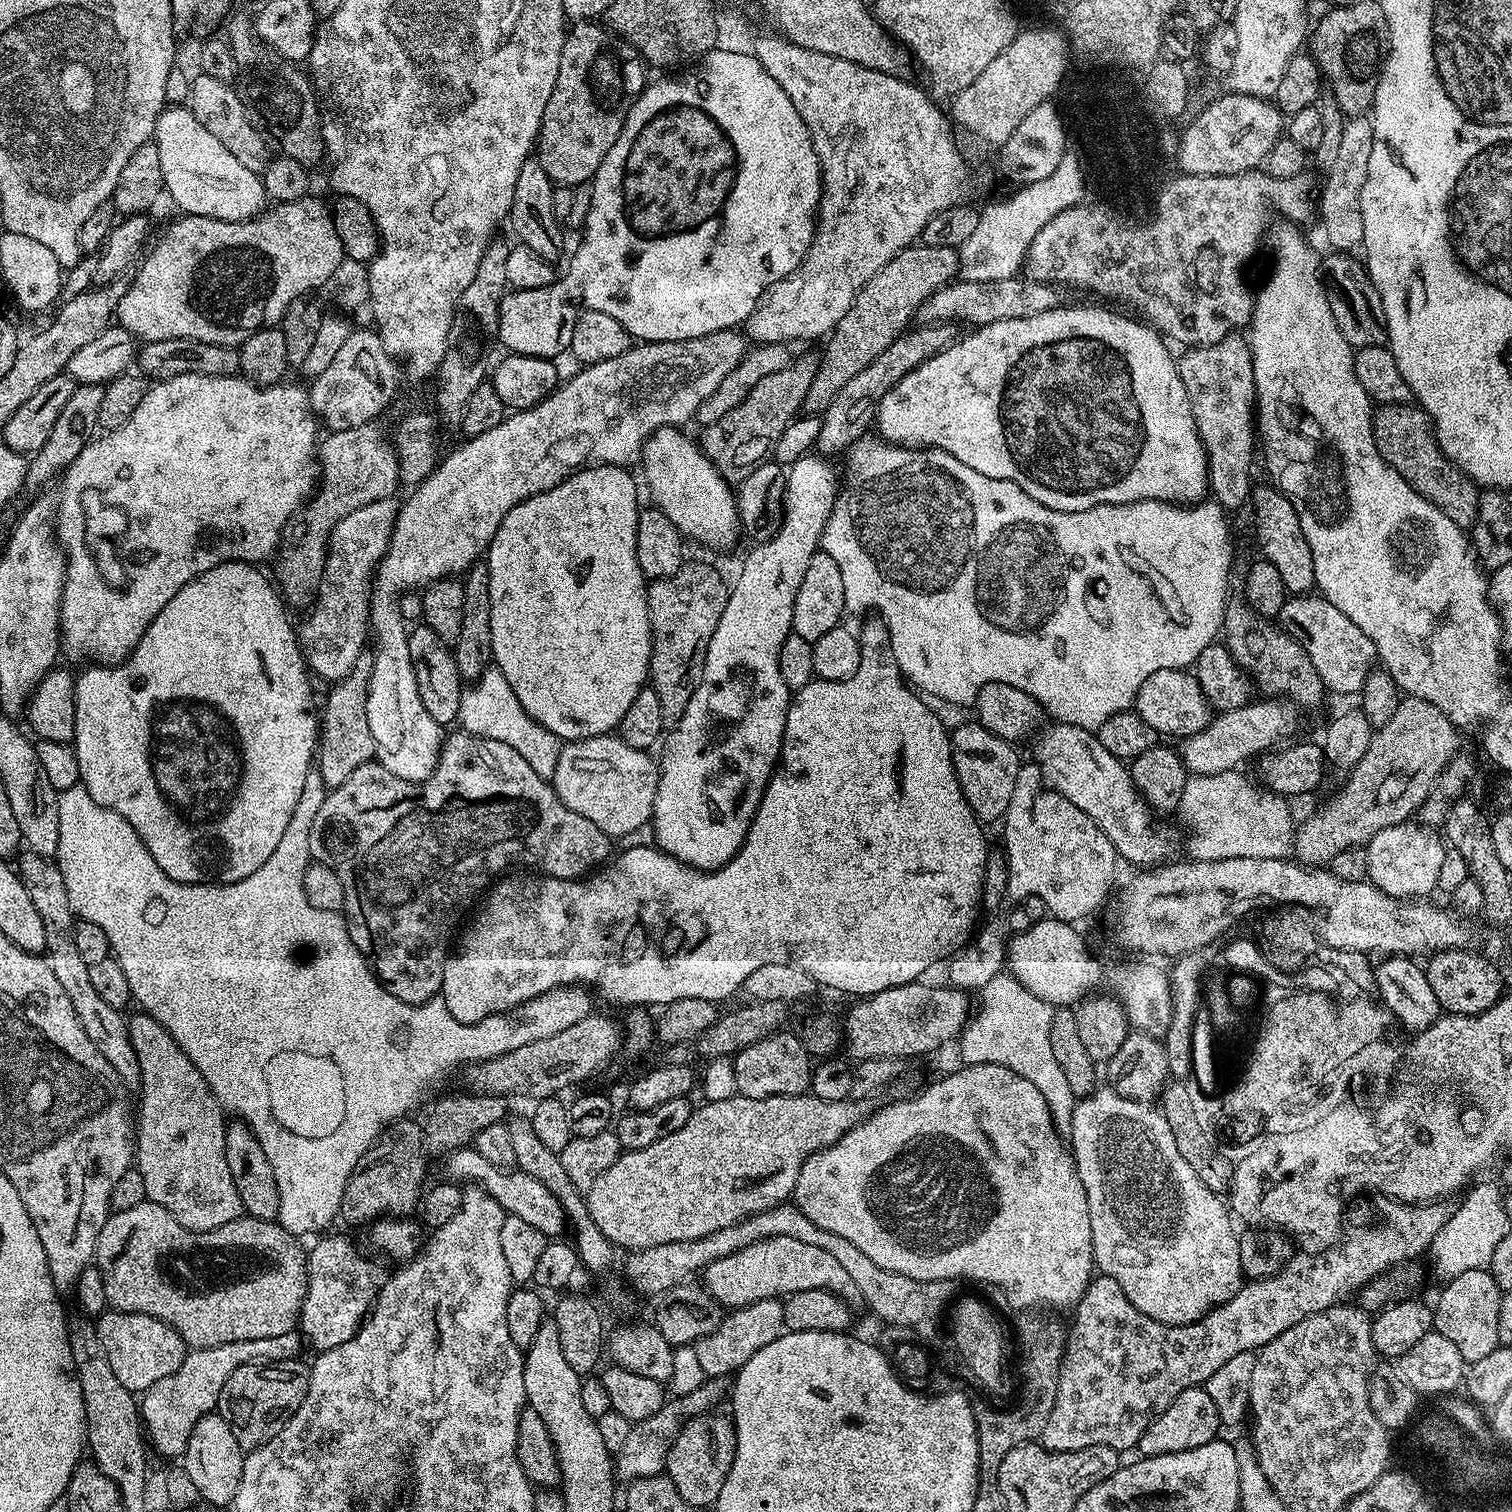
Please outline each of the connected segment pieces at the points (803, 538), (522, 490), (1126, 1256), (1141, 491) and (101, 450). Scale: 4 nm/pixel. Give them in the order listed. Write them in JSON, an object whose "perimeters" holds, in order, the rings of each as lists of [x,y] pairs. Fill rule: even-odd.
{"perimeters":[[[[809,454],[801,460],[796,460],[786,472],[784,481],[784,517],[780,523],[780,528],[774,534],[774,538],[757,543],[756,548],[744,560],[744,565],[740,568],[740,573],[736,576],[736,581],[731,581],[726,610],[722,610],[722,618],[718,618],[718,630],[714,630],[714,638],[710,638],[710,646],[706,650],[704,659],[704,669],[700,675],[700,681],[696,684],[694,694],[690,702],[686,702],[686,710],[682,718],[667,733],[663,741],[664,753],[658,756],[660,766],[660,777],[658,778],[658,792],[654,794],[654,810],[650,827],[654,837],[655,847],[661,852],[670,854],[678,858],[680,864],[688,864],[692,868],[699,868],[702,872],[710,872],[721,868],[726,862],[730,862],[736,856],[736,851],[744,844],[744,835],[748,832],[748,827],[752,825],[754,814],[760,805],[762,794],[766,790],[773,772],[778,767],[780,758],[780,747],[784,741],[784,731],[786,730],[786,718],[788,717],[788,706],[790,703],[790,691],[786,682],[783,681],[779,670],[779,656],[786,642],[789,633],[792,632],[792,619],[794,618],[794,598],[798,598],[798,586],[802,586],[802,577],[806,574],[806,566],[810,566],[810,558],[818,551],[818,541],[824,532],[826,522],[830,518],[832,508],[836,504],[838,495],[838,484],[836,488],[836,472],[831,468],[829,461],[824,458],[817,458]]],[[[736,330],[715,332],[709,336],[683,340],[682,342],[637,343],[635,346],[628,348],[626,354],[618,354],[618,358],[606,358],[606,362],[598,362],[597,364],[581,367],[577,376],[570,377],[566,382],[564,380],[555,391],[549,393],[539,404],[534,405],[532,408],[513,411],[511,414],[505,415],[504,420],[498,422],[498,426],[486,430],[486,434],[467,437],[463,441],[465,444],[458,445],[445,460],[443,457],[433,468],[432,473],[421,484],[415,485],[414,490],[409,491],[412,493],[409,494],[408,501],[399,505],[396,521],[392,527],[392,537],[388,543],[388,553],[380,561],[379,579],[384,579],[386,587],[397,588],[397,593],[403,594],[409,590],[416,590],[421,586],[432,584],[436,580],[456,578],[467,572],[473,564],[477,563],[487,553],[498,526],[502,526],[502,518],[506,518],[506,514],[510,514],[510,510],[514,510],[514,506],[518,506],[523,500],[530,499],[531,496],[537,496],[551,488],[561,487],[567,481],[564,479],[571,472],[578,471],[583,464],[631,465],[631,460],[639,461],[641,459],[644,443],[658,429],[669,426],[684,426],[687,420],[691,421],[695,417],[698,406],[702,406],[702,402],[706,402],[706,398],[710,398],[710,394],[714,394],[718,390],[718,386],[722,386],[722,382],[730,374],[730,370],[737,368],[740,361],[744,359],[746,355],[744,344],[746,345],[745,337]]],[[[1110,1086],[1097,1087],[1092,1095],[1079,1097],[1076,1101],[1072,1115],[1070,1151],[1076,1162],[1078,1178],[1082,1178],[1082,1186],[1086,1190],[1086,1202],[1090,1210],[1092,1258],[1095,1267],[1103,1275],[1114,1278],[1114,1282],[1118,1282],[1118,1286],[1122,1286],[1126,1298],[1130,1298],[1130,1302],[1134,1302],[1134,1306],[1138,1306],[1138,1310],[1142,1310],[1142,1314],[1163,1324],[1173,1323],[1174,1318],[1199,1318],[1204,1315],[1207,1309],[1225,1304],[1230,1298],[1234,1298],[1234,1294],[1238,1294],[1246,1277],[1240,1261],[1240,1236],[1238,1231],[1236,1232],[1235,1226],[1232,1225],[1233,1217],[1230,1215],[1229,1205],[1226,1203],[1225,1197],[1219,1192],[1210,1190],[1210,1186],[1206,1186],[1206,1182],[1202,1182],[1202,1178],[1198,1178],[1198,1174],[1194,1174],[1190,1162],[1186,1162],[1186,1158],[1182,1158],[1182,1154],[1178,1154],[1178,1146],[1174,1143],[1174,1134],[1170,1131],[1170,1122],[1166,1122],[1163,1111],[1159,1107],[1153,1106],[1151,1103],[1143,1104],[1137,1100],[1122,1098],[1122,1094],[1118,1094]]],[[[1061,306],[1046,314],[1034,314],[1034,318],[1010,318],[1010,322],[994,322],[993,324],[977,327],[975,330],[969,331],[972,332],[969,336],[961,335],[956,343],[951,344],[949,348],[942,350],[934,358],[922,362],[922,366],[918,366],[913,372],[906,374],[906,378],[902,378],[902,382],[898,382],[892,387],[884,395],[879,406],[876,407],[875,427],[877,429],[880,427],[881,434],[879,433],[879,435],[889,445],[917,450],[939,450],[950,454],[954,458],[958,458],[958,462],[970,466],[970,470],[978,470],[978,474],[986,474],[986,478],[1002,478],[1006,482],[1014,482],[1018,486],[1022,486],[1022,490],[1026,490],[1026,494],[1030,494],[1030,498],[1034,498],[1034,502],[1042,502],[1042,506],[1046,506],[1050,510],[1077,512],[1078,510],[1090,510],[1094,506],[1102,506],[1103,504],[1129,504],[1130,502],[1142,502],[1143,500],[1167,500],[1181,506],[1191,506],[1203,501],[1210,492],[1208,487],[1208,459],[1204,453],[1202,442],[1198,438],[1198,430],[1194,426],[1194,414],[1190,406],[1190,398],[1186,394],[1186,386],[1180,377],[1177,361],[1174,356],[1172,360],[1171,354],[1168,353],[1167,346],[1169,347],[1169,345],[1166,343],[1165,337],[1161,336],[1155,328],[1147,323],[1139,322],[1134,318],[1131,319],[1126,316],[1118,316],[1114,312],[1106,312],[1102,308],[1067,308],[1067,306]]],[[[178,374],[178,378],[170,378],[170,379],[169,379],[169,380],[157,380],[157,381],[155,381],[155,383],[153,383],[153,384],[152,384],[152,385],[151,385],[151,387],[149,387],[149,388],[148,388],[148,389],[147,389],[147,391],[145,391],[145,394],[144,394],[144,397],[143,397],[143,398],[142,398],[142,402],[138,402],[138,410],[134,410],[134,414],[130,414],[130,418],[129,418],[129,419],[128,419],[128,421],[127,421],[127,422],[126,422],[126,423],[125,423],[125,424],[123,424],[123,425],[122,425],[122,426],[121,426],[121,428],[114,428],[114,429],[111,429],[111,430],[108,430],[108,431],[105,431],[105,432],[104,432],[104,433],[103,433],[103,435],[104,435],[104,437],[102,437],[102,436],[103,436],[103,435],[101,435],[101,436],[100,436],[100,437],[99,437],[99,438],[96,438],[96,439],[93,439],[93,441],[92,441],[92,443],[90,443],[90,444],[87,444],[87,446],[85,446],[85,448],[84,448],[84,449],[83,449],[83,450],[82,450],[82,454],[78,454],[78,458],[74,458],[74,462],[73,462],[73,463],[72,463],[72,464],[71,464],[71,465],[70,465],[70,467],[69,467],[69,468],[68,468],[68,470],[67,470],[67,472],[65,472],[65,473],[63,473],[63,476],[62,476],[62,481],[63,481],[63,480],[64,480],[64,485],[62,485],[62,486],[61,486],[61,488],[60,488],[60,504],[59,504],[59,500],[58,500],[58,503],[57,503],[57,504],[56,504],[56,505],[55,505],[55,508],[54,508],[54,519],[55,519],[55,521],[56,521],[56,541],[58,541],[58,543],[60,543],[60,546],[61,546],[61,548],[63,548],[63,550],[64,550],[64,555],[65,555],[65,557],[66,557],[66,559],[67,559],[67,562],[68,562],[68,576],[67,576],[67,578],[65,578],[65,579],[64,579],[64,593],[63,593],[63,594],[62,594],[62,602],[61,602],[61,603],[60,603],[60,634],[61,634],[61,637],[62,637],[62,652],[63,652],[63,655],[64,655],[64,656],[65,656],[65,657],[67,657],[67,656],[69,656],[69,658],[70,658],[70,659],[72,659],[72,660],[80,660],[80,659],[84,659],[84,660],[88,660],[88,661],[84,661],[84,662],[95,662],[95,663],[96,663],[96,664],[97,664],[97,665],[100,665],[100,666],[115,666],[115,665],[117,665],[117,664],[119,664],[119,663],[121,663],[121,662],[123,662],[123,661],[125,661],[125,660],[127,660],[127,659],[128,659],[128,657],[129,657],[129,656],[131,656],[131,655],[132,655],[132,651],[134,651],[134,649],[136,649],[136,647],[137,647],[137,646],[138,646],[138,642],[139,642],[139,641],[140,641],[140,640],[141,640],[141,639],[142,639],[142,637],[143,637],[143,636],[144,636],[144,635],[145,635],[145,634],[146,634],[146,630],[147,630],[147,629],[148,629],[148,627],[149,627],[149,626],[150,626],[150,622],[154,622],[154,618],[155,618],[155,617],[156,617],[156,615],[157,615],[157,614],[158,614],[158,613],[159,613],[159,612],[161,612],[161,611],[162,611],[162,609],[163,609],[163,608],[164,608],[164,607],[165,607],[165,606],[166,606],[166,602],[170,602],[170,598],[174,598],[174,594],[178,594],[178,590],[182,590],[182,586],[186,586],[186,585],[187,585],[187,584],[188,584],[188,583],[190,583],[190,582],[191,582],[191,581],[192,581],[192,580],[193,580],[193,579],[194,579],[194,577],[195,577],[195,576],[201,576],[201,575],[202,575],[202,574],[206,574],[206,570],[214,570],[214,566],[218,566],[218,565],[219,565],[219,564],[225,564],[225,563],[226,563],[226,562],[230,562],[230,561],[231,561],[231,560],[241,560],[241,561],[242,561],[242,562],[243,562],[243,563],[244,563],[244,564],[255,564],[255,565],[259,565],[259,564],[260,564],[260,563],[261,563],[261,561],[260,561],[260,560],[264,560],[264,559],[266,559],[266,558],[267,558],[267,556],[272,556],[272,555],[274,555],[274,556],[273,556],[273,557],[275,557],[275,556],[276,556],[276,555],[277,555],[277,552],[276,552],[276,547],[278,547],[278,546],[279,546],[279,544],[280,544],[280,535],[282,535],[282,534],[283,534],[283,532],[284,532],[284,527],[286,527],[286,526],[287,526],[287,524],[288,524],[288,519],[290,519],[290,518],[291,518],[291,516],[292,516],[292,515],[294,515],[294,514],[295,514],[295,512],[296,512],[296,511],[298,511],[298,510],[299,510],[299,508],[301,508],[301,509],[303,509],[303,508],[304,508],[304,507],[305,507],[305,504],[306,504],[306,501],[307,501],[307,500],[308,500],[308,499],[309,499],[309,497],[311,497],[311,496],[312,496],[312,495],[313,495],[313,493],[315,493],[315,491],[316,491],[316,489],[317,489],[317,487],[318,487],[318,435],[317,435],[317,436],[316,436],[316,424],[317,424],[317,428],[318,428],[318,422],[317,422],[317,419],[316,419],[316,416],[315,416],[315,413],[314,413],[314,412],[312,412],[312,410],[311,410],[311,408],[310,408],[310,407],[309,407],[309,405],[308,405],[308,388],[307,388],[307,387],[305,387],[305,385],[303,385],[303,386],[302,386],[302,385],[300,385],[300,384],[288,384],[288,383],[289,383],[289,382],[284,382],[284,383],[279,383],[279,384],[266,384],[266,385],[263,385],[263,386],[261,386],[261,385],[259,385],[259,384],[254,384],[254,383],[252,383],[252,381],[251,381],[251,380],[249,380],[249,379],[247,379],[247,378],[245,378],[245,377],[244,377],[244,376],[243,376],[243,375],[240,375],[240,374],[237,374],[237,375],[235,375],[235,376],[203,376],[203,375],[202,375],[202,374]]]]}

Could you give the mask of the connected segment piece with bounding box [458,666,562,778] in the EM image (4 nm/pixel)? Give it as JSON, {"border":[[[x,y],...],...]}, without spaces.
{"border":[[[495,666],[485,668],[475,682],[465,687],[460,703],[458,724],[463,731],[475,736],[494,738],[498,742],[506,742],[510,746],[519,748],[526,762],[534,766],[538,775],[551,778],[554,774],[562,741],[524,713],[520,703],[513,697],[512,687],[506,682],[500,668]]]}

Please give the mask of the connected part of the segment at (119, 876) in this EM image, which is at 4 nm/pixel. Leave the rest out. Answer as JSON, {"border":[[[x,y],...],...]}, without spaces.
{"border":[[[313,770],[313,771],[310,771],[310,772],[308,772],[308,773],[307,773],[307,774],[306,774],[306,783],[305,783],[305,784],[304,784],[304,785],[302,785],[302,794],[301,794],[301,796],[299,796],[299,798],[298,798],[298,806],[294,806],[294,814],[290,814],[290,823],[288,823],[288,825],[287,825],[287,826],[286,826],[286,831],[285,831],[285,832],[283,832],[283,834],[282,834],[282,839],[280,839],[280,840],[279,840],[279,841],[278,841],[278,844],[279,844],[279,846],[278,846],[278,848],[277,848],[277,849],[276,849],[276,850],[274,850],[274,854],[273,854],[273,855],[272,855],[272,857],[270,857],[270,858],[266,858],[266,862],[262,862],[262,866],[258,866],[258,870],[254,870],[254,874],[250,874],[250,875],[249,875],[249,876],[247,876],[247,877],[246,877],[246,878],[242,878],[242,879],[241,879],[241,880],[239,880],[239,881],[238,881],[238,882],[230,882],[230,883],[229,883],[229,884],[183,884],[183,883],[182,883],[182,882],[174,882],[174,878],[170,878],[170,877],[169,877],[169,876],[167,876],[167,874],[165,874],[165,873],[164,873],[164,872],[163,872],[163,871],[162,871],[162,870],[161,870],[161,868],[160,868],[160,867],[159,867],[159,866],[158,866],[158,862],[154,862],[154,858],[150,858],[150,850],[146,850],[146,846],[145,846],[145,845],[144,845],[144,843],[143,843],[143,842],[142,842],[142,838],[138,838],[138,834],[137,834],[137,833],[136,833],[136,831],[135,831],[135,830],[134,830],[134,826],[130,826],[130,822],[126,822],[126,818],[122,818],[122,814],[114,814],[114,810],[110,810],[110,809],[109,809],[109,808],[103,808],[103,807],[102,807],[102,806],[98,806],[98,802],[94,802],[94,798],[90,798],[90,794],[89,794],[89,793],[88,793],[88,792],[87,792],[87,791],[86,791],[86,790],[85,790],[85,789],[84,789],[84,786],[83,786],[83,784],[81,784],[81,783],[79,783],[79,784],[75,784],[75,785],[74,785],[74,786],[70,786],[70,790],[66,790],[66,791],[65,791],[65,792],[62,792],[62,793],[59,793],[59,796],[58,796],[58,798],[57,798],[57,802],[58,802],[58,819],[59,819],[59,835],[58,835],[58,846],[57,846],[57,852],[56,852],[56,854],[55,854],[55,857],[54,857],[54,859],[55,859],[55,861],[56,861],[56,863],[57,863],[57,864],[59,864],[59,865],[60,865],[60,869],[61,869],[61,870],[62,870],[62,882],[66,882],[66,894],[67,894],[67,895],[68,895],[68,897],[69,897],[69,898],[70,898],[70,906],[71,906],[71,907],[72,907],[72,910],[73,910],[73,912],[75,912],[75,913],[76,913],[76,915],[77,915],[77,917],[79,917],[79,919],[81,919],[81,920],[85,920],[85,921],[86,921],[86,922],[94,922],[94,926],[102,926],[102,931],[103,931],[103,932],[105,932],[105,933],[106,933],[106,938],[110,938],[110,946],[111,946],[111,947],[112,947],[112,951],[111,951],[111,955],[112,955],[112,956],[113,956],[113,957],[114,957],[114,959],[116,959],[116,960],[117,960],[117,962],[118,962],[118,963],[120,963],[120,965],[121,965],[121,966],[122,966],[122,974],[126,974],[126,982],[127,982],[127,983],[128,983],[128,985],[129,985],[129,986],[130,986],[130,990],[131,990],[131,991],[132,991],[132,998],[133,998],[133,1001],[135,1001],[135,1003],[136,1003],[136,1004],[137,1004],[137,1005],[138,1005],[138,1004],[139,1004],[139,1003],[140,1003],[140,1005],[139,1005],[139,1007],[140,1007],[140,1008],[141,1008],[141,1009],[143,1009],[143,1011],[145,1011],[145,1012],[147,1012],[147,1013],[148,1013],[148,1015],[150,1015],[150,1016],[152,1016],[152,1017],[154,1017],[154,1019],[155,1019],[155,1020],[157,1020],[157,1021],[158,1021],[158,1022],[162,1022],[162,1026],[166,1026],[166,1030],[167,1030],[167,1031],[168,1031],[168,1033],[170,1033],[170,1034],[171,1034],[171,1036],[172,1036],[172,1037],[173,1037],[173,1038],[174,1038],[174,1042],[178,1042],[178,1046],[179,1046],[179,1047],[180,1047],[180,1049],[181,1049],[181,1050],[182,1050],[182,1051],[183,1051],[183,1052],[185,1052],[185,1054],[186,1054],[186,1055],[187,1055],[187,1056],[188,1056],[188,1057],[189,1057],[189,1058],[190,1058],[190,1062],[194,1062],[194,1066],[198,1066],[198,1070],[199,1070],[199,1071],[200,1071],[200,1073],[201,1073],[201,1074],[202,1074],[202,1078],[206,1078],[206,1082],[207,1082],[207,1083],[208,1083],[208,1085],[209,1085],[209,1086],[210,1086],[210,1090],[211,1090],[211,1091],[212,1091],[212,1093],[214,1093],[214,1094],[215,1094],[215,1095],[216,1095],[216,1100],[217,1100],[217,1102],[218,1102],[218,1103],[219,1103],[219,1104],[220,1104],[220,1106],[221,1106],[221,1108],[223,1108],[223,1109],[225,1109],[225,1110],[227,1110],[227,1111],[228,1111],[228,1112],[229,1112],[229,1113],[232,1113],[232,1112],[236,1112],[236,1113],[232,1113],[232,1114],[235,1114],[235,1115],[236,1115],[236,1116],[237,1116],[237,1117],[239,1117],[239,1119],[241,1119],[241,1120],[243,1120],[243,1121],[244,1121],[244,1123],[245,1123],[245,1124],[247,1124],[247,1125],[248,1125],[248,1127],[249,1127],[249,1128],[251,1128],[251,1129],[252,1129],[252,1133],[254,1133],[254,1135],[255,1135],[255,1136],[256,1136],[256,1137],[257,1137],[257,1138],[258,1138],[258,1142],[262,1142],[262,1150],[266,1150],[266,1158],[267,1158],[267,1159],[268,1159],[268,1161],[269,1161],[269,1162],[270,1162],[270,1166],[271,1166],[271,1167],[272,1167],[272,1169],[273,1169],[273,1170],[274,1170],[274,1178],[275,1178],[275,1179],[276,1179],[276,1181],[277,1181],[277,1182],[278,1182],[278,1198],[279,1198],[279,1199],[280,1199],[280,1205],[279,1205],[279,1206],[278,1206],[278,1222],[279,1222],[279,1224],[281,1224],[281,1226],[283,1226],[283,1227],[284,1227],[284,1228],[285,1228],[285,1229],[286,1229],[286,1231],[288,1231],[288,1232],[290,1232],[290,1233],[292,1233],[292,1235],[293,1235],[293,1236],[295,1236],[295,1237],[297,1237],[297,1238],[305,1238],[305,1237],[304,1237],[304,1236],[308,1236],[308,1235],[310,1235],[310,1234],[311,1234],[311,1232],[320,1232],[320,1231],[321,1231],[321,1232],[320,1232],[320,1233],[323,1233],[323,1232],[324,1232],[324,1231],[325,1231],[325,1230],[328,1230],[328,1229],[324,1229],[324,1230],[323,1230],[323,1228],[328,1228],[328,1227],[330,1227],[330,1226],[331,1226],[331,1224],[332,1224],[332,1219],[334,1219],[334,1218],[335,1218],[335,1219],[337,1219],[337,1217],[339,1217],[339,1216],[340,1216],[340,1207],[341,1207],[341,1206],[342,1206],[342,1194],[343,1194],[343,1193],[344,1193],[344,1191],[345,1191],[345,1190],[346,1190],[346,1182],[347,1182],[347,1181],[348,1181],[348,1179],[349,1179],[349,1178],[350,1178],[350,1177],[351,1177],[351,1176],[352,1176],[352,1175],[353,1175],[353,1174],[354,1174],[354,1166],[358,1166],[358,1158],[362,1158],[362,1154],[366,1154],[366,1150],[367,1150],[367,1149],[368,1149],[368,1148],[370,1148],[370,1147],[372,1147],[372,1145],[373,1145],[373,1144],[375,1144],[375,1143],[376,1143],[376,1141],[377,1141],[377,1140],[379,1140],[379,1138],[380,1138],[380,1133],[381,1133],[381,1132],[383,1132],[383,1131],[384,1131],[384,1129],[385,1129],[385,1128],[387,1128],[387,1127],[388,1127],[388,1125],[390,1125],[390,1124],[393,1124],[393,1122],[394,1122],[394,1121],[395,1121],[395,1120],[399,1120],[399,1119],[401,1119],[401,1118],[404,1118],[404,1117],[407,1117],[407,1116],[408,1116],[408,1115],[409,1115],[409,1114],[412,1114],[412,1111],[414,1111],[414,1110],[415,1110],[415,1108],[416,1108],[416,1107],[418,1107],[418,1106],[419,1106],[419,1104],[420,1104],[420,1103],[422,1103],[422,1102],[423,1102],[423,1100],[424,1100],[424,1095],[426,1095],[426,1094],[427,1094],[427,1092],[428,1092],[428,1091],[430,1091],[430,1090],[431,1090],[431,1088],[432,1088],[432,1087],[434,1087],[434,1086],[435,1086],[435,1084],[436,1084],[436,1083],[438,1083],[438,1082],[439,1082],[439,1080],[440,1080],[440,1079],[442,1079],[442,1078],[443,1078],[443,1076],[444,1076],[444,1075],[446,1075],[446,1074],[448,1074],[448,1075],[449,1075],[449,1074],[452,1074],[452,1073],[455,1073],[455,1072],[456,1072],[456,1071],[457,1071],[457,1069],[456,1069],[456,1068],[455,1068],[455,1066],[454,1066],[454,1065],[452,1065],[452,1056],[468,1056],[468,1048],[474,1048],[474,1046],[480,1046],[480,1044],[482,1044],[482,1040],[476,1040],[476,1038],[460,1038],[460,1036],[462,1036],[462,1034],[460,1034],[460,1032],[458,1032],[458,1030],[456,1030],[456,1026],[454,1026],[454,1024],[444,1024],[444,1014],[442,1014],[442,1016],[438,1016],[438,1012],[442,1012],[442,1010],[446,1010],[446,1008],[428,1008],[428,1007],[426,1007],[426,1005],[425,1005],[425,1004],[420,1004],[420,1016],[412,1016],[412,1004],[405,1004],[405,1003],[404,1003],[404,1002],[402,1002],[402,1001],[401,1001],[401,1000],[399,1000],[399,999],[398,999],[398,998],[394,998],[394,994],[390,994],[390,993],[389,993],[389,992],[387,992],[387,991],[386,991],[386,989],[385,989],[385,988],[384,988],[384,986],[383,986],[383,984],[381,984],[381,982],[380,982],[380,979],[379,979],[379,978],[378,978],[378,977],[376,977],[376,973],[375,973],[375,972],[373,972],[373,970],[372,970],[372,965],[371,965],[371,964],[369,964],[369,962],[368,962],[368,959],[367,959],[367,958],[365,958],[365,956],[364,956],[364,955],[363,955],[363,954],[361,954],[361,952],[360,952],[360,951],[359,951],[359,950],[358,950],[358,946],[354,946],[354,942],[353,942],[353,941],[352,941],[352,939],[351,939],[351,938],[350,938],[350,934],[349,934],[349,933],[348,933],[348,926],[347,926],[347,923],[346,923],[346,921],[345,921],[345,919],[344,919],[344,917],[343,917],[343,915],[341,915],[341,913],[340,913],[340,912],[327,912],[327,911],[326,911],[326,910],[318,910],[318,906],[310,906],[310,902],[309,902],[309,901],[308,901],[308,895],[307,895],[307,894],[306,894],[306,890],[305,890],[305,889],[304,889],[304,870],[305,870],[305,868],[307,868],[307,867],[308,867],[308,865],[309,865],[309,863],[310,863],[310,826],[314,826],[314,814],[318,814],[318,810],[322,810],[322,802],[323,802],[323,801],[324,801],[324,799],[326,799],[326,797],[327,797],[327,796],[328,796],[328,793],[329,793],[329,791],[330,791],[330,790],[329,790],[329,789],[328,789],[328,787],[326,787],[326,785],[325,785],[325,784],[324,784],[324,783],[323,783],[323,782],[322,782],[322,774],[321,774],[321,773],[320,773],[320,772],[319,772],[319,770]]]}

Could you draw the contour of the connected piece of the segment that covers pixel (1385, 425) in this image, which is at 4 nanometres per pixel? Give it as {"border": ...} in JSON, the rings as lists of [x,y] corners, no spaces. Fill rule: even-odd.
{"border":[[[1411,403],[1379,405],[1372,413],[1372,429],[1378,454],[1382,454],[1384,461],[1394,466],[1394,470],[1398,470],[1398,474],[1402,474],[1412,489],[1422,494],[1422,498],[1442,509],[1450,522],[1462,529],[1471,529],[1480,512],[1481,489],[1475,480],[1444,457],[1432,421],[1423,408]]]}

